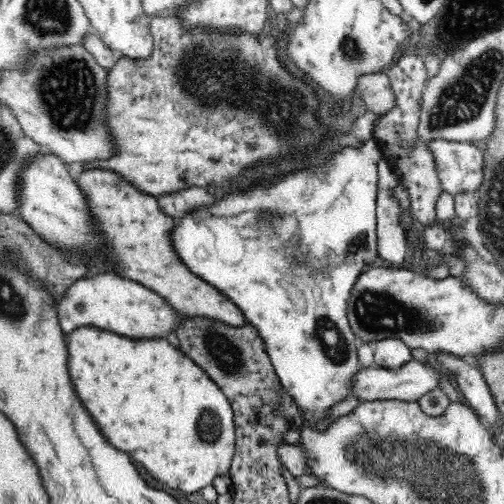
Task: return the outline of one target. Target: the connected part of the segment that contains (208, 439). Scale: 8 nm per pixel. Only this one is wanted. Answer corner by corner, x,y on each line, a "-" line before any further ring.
80,328
80,332
72,332
70,344
72,352
72,380
76,380
76,390
80,392
80,398
84,404
88,404
88,410
96,420
100,420
100,428
104,428
104,434
116,448
124,448
126,452
132,452
132,458
146,466
146,470
158,478
160,482
168,484
168,487
184,492
198,492
207,486
212,485
214,478
229,474
229,465
232,462
236,450
236,428
235,414
231,407
228,397
222,392
222,389
204,372
204,369
196,364
190,357
183,353
179,348
175,348
165,337
152,337
146,340
132,340
130,336
116,334
112,331
106,331
99,328

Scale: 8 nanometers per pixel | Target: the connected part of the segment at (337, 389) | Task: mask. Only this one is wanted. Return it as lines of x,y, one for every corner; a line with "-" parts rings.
372,138
369,141
364,143
364,148
362,151
343,151
340,152
340,155
336,156
336,160
328,161
328,166
324,166
324,168
314,168
314,170
306,170
306,174
302,176
302,172
300,174
296,174
296,176
288,176
286,180
280,180
280,182
274,182
274,184
270,184
270,186
256,186
256,188
246,189
245,192
236,193
235,195
226,196
221,201
218,201
212,208
197,210
194,216
186,216
186,218
182,219
182,224
180,224
180,228
178,230
178,249
179,255
183,257
183,260
186,261
187,265
192,269
192,272
199,273
200,276
203,277
204,280
208,281
210,284
214,284
216,288
223,290
224,293
228,294
232,300
235,301
236,304
239,305
240,308
243,309
244,314
247,316
247,319
250,320
250,324
254,325
259,331
260,334
264,337
265,344
267,345
267,351
269,356
271,357
272,364
274,365
276,374
279,376
283,387
286,388
286,392
290,395
290,398
294,401
294,404
298,407
298,411
301,413
301,417
303,419
302,427
303,428
313,428
314,431
318,431
314,426
322,426
322,424
326,424
328,422
328,417
335,412
335,408
339,406
340,403
343,403
346,399
350,398
353,394
355,394
355,388
358,387
358,374
360,370
362,370
362,363
358,360
358,347
359,343
362,341
356,336
356,333
352,330
351,324
349,323
349,318
347,315
347,302
350,297
353,284
356,282
356,276
358,276
362,271
366,270
367,267
370,267
372,263
377,258
376,254
376,243
374,234
377,228
377,214
378,214
378,206
377,206
377,192
378,192
378,174
377,174
377,163
381,160
381,154
377,151
376,143
372,143

